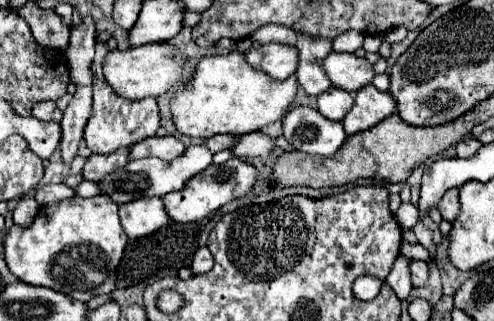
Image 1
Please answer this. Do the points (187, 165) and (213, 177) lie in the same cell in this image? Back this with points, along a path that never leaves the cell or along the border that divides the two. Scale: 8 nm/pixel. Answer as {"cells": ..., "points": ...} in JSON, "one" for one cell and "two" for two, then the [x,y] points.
{"cells":"two","points":[[162,198],[170,192],[184,188],[194,176],[200,175],[200,172],[207,170],[213,163]]}

